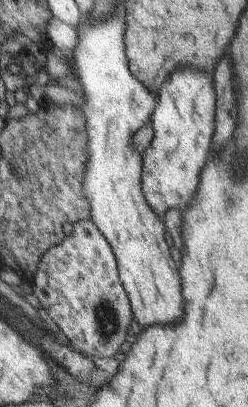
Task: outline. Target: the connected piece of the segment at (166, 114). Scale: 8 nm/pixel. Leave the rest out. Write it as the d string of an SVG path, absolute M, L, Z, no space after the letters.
M178 70L168 82L168 90L158 94L156 114L152 114L152 142L144 152L144 198L162 220L170 208L184 210L192 202L198 174L206 162L214 130L214 94L210 78L196 70Z

